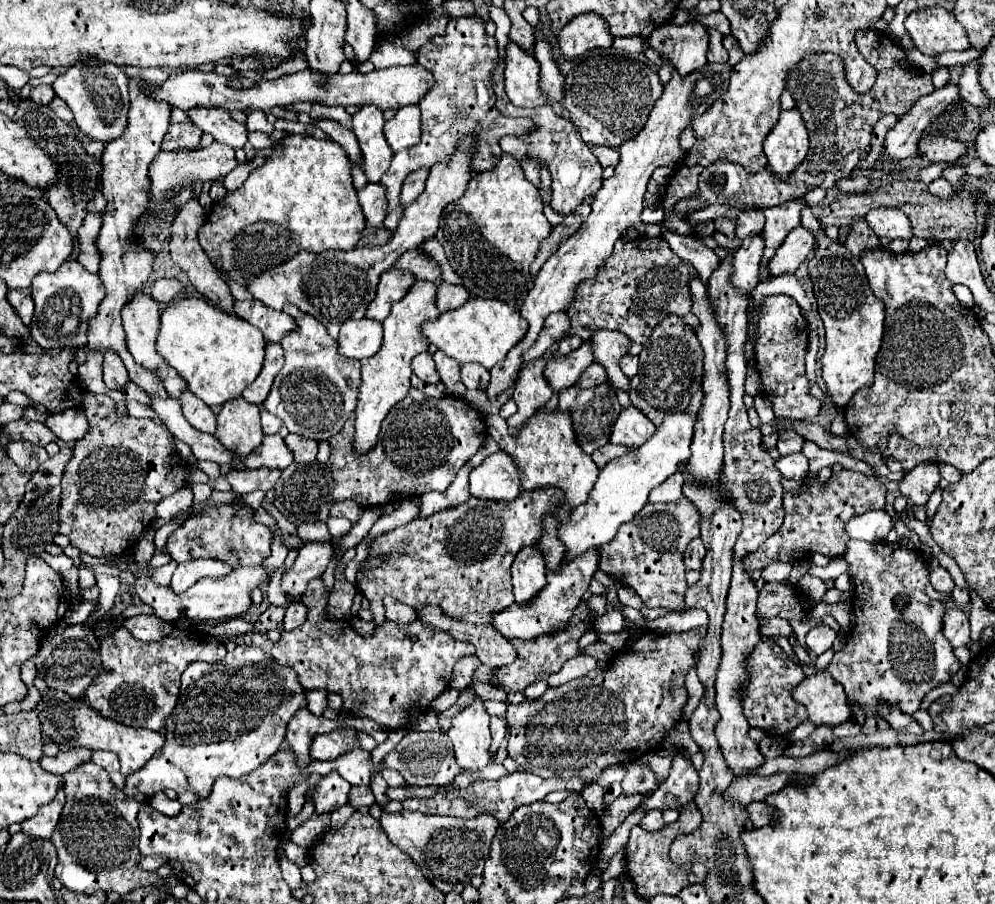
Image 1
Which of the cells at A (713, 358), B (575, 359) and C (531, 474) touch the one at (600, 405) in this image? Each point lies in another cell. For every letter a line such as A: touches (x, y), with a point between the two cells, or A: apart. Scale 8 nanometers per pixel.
A: apart
B: touches (568, 387)
C: touches (574, 431)

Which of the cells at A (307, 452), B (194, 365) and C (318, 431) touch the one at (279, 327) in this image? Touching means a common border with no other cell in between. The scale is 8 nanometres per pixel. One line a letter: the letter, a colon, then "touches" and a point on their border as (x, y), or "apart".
A: apart
B: touches (254, 326)
C: touches (294, 322)

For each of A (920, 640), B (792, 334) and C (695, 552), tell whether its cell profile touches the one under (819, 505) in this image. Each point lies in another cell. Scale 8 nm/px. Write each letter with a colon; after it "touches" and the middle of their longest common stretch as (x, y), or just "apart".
A: touches (845, 548)
B: apart
C: apart

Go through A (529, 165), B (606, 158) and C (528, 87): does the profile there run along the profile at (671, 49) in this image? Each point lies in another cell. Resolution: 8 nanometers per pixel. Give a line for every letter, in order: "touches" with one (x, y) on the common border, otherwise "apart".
A: apart
B: apart
C: apart

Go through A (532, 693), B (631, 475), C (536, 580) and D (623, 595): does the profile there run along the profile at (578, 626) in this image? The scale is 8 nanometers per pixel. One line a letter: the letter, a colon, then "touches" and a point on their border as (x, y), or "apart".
A: touches (532, 683)
B: apart
C: apart
D: apart

